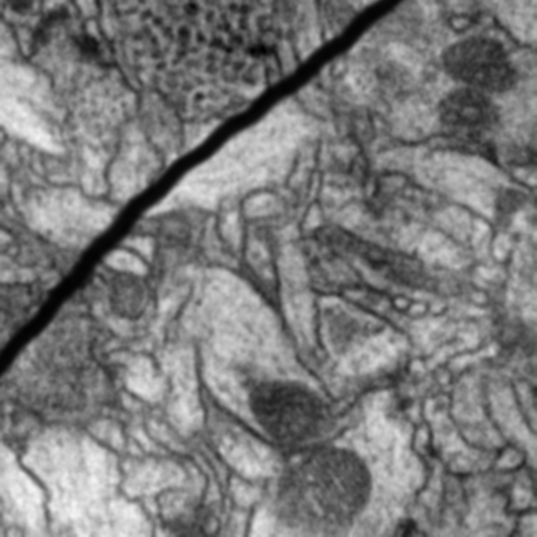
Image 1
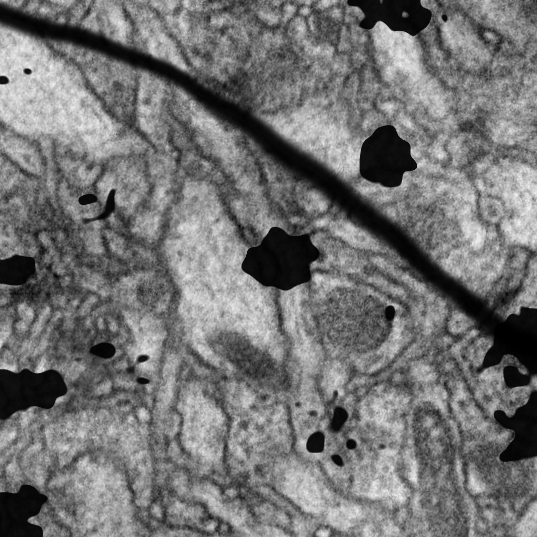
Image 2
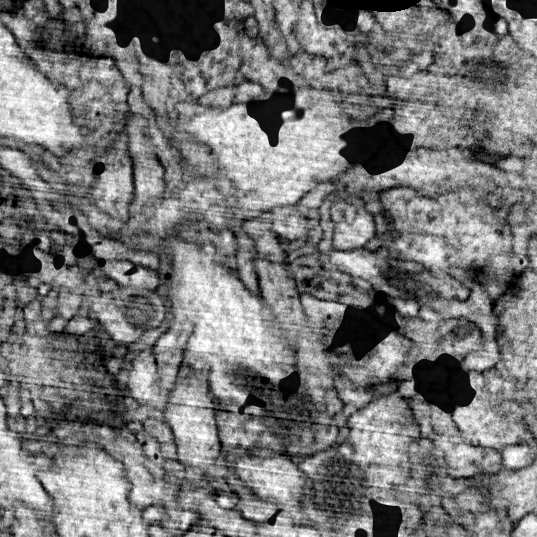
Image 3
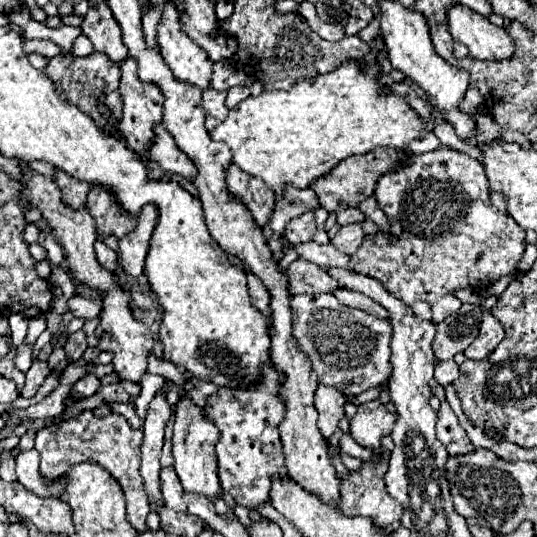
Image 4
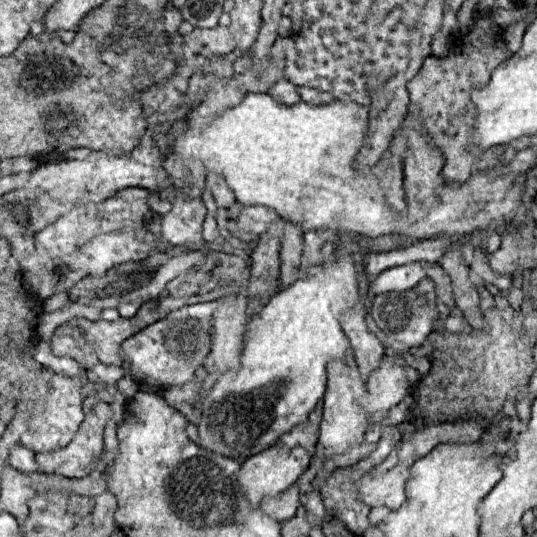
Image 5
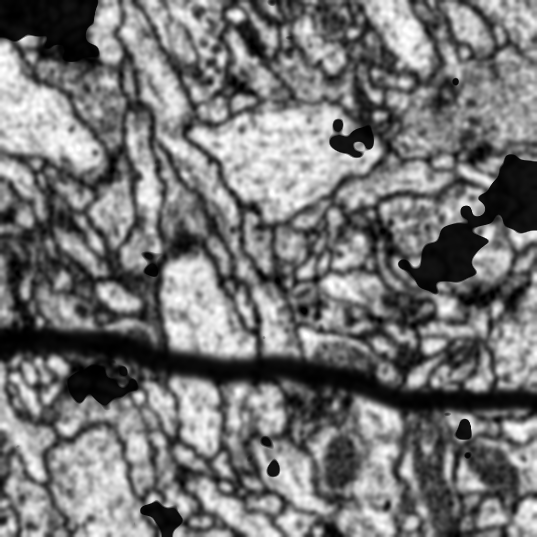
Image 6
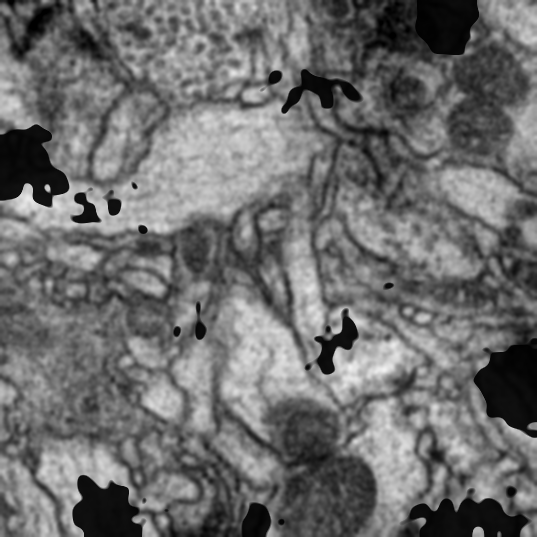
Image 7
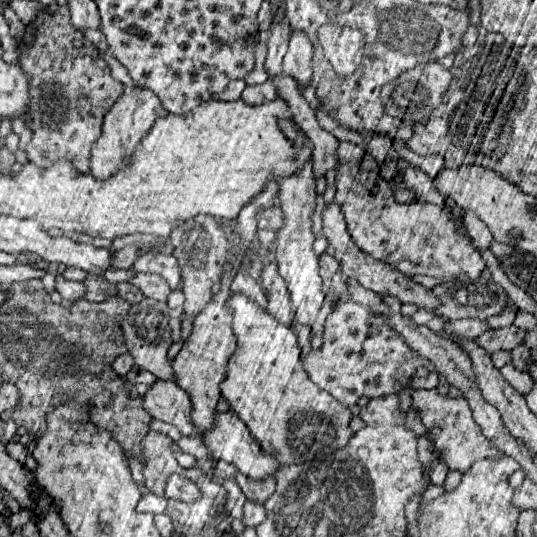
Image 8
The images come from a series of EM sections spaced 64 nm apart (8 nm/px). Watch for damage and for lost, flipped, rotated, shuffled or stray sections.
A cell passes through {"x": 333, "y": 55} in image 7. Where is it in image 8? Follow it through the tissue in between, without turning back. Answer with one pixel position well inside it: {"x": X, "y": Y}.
{"x": 344, "y": 47}

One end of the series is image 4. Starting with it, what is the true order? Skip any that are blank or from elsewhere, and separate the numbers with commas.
4, 2, 6, 3, 5, 1, 7, 8

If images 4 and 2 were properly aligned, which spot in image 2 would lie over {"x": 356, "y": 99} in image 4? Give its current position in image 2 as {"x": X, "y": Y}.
{"x": 343, "y": 120}

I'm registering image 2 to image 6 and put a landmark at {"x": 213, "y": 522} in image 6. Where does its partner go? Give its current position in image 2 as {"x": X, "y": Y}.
{"x": 219, "y": 524}

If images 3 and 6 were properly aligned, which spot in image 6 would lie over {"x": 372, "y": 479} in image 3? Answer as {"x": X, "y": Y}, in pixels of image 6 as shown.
{"x": 375, "y": 456}

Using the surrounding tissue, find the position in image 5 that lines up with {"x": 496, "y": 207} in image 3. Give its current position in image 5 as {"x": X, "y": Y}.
{"x": 40, "y": 207}

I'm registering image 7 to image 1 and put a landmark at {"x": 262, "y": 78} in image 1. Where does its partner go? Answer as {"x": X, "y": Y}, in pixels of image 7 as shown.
{"x": 246, "y": 61}

